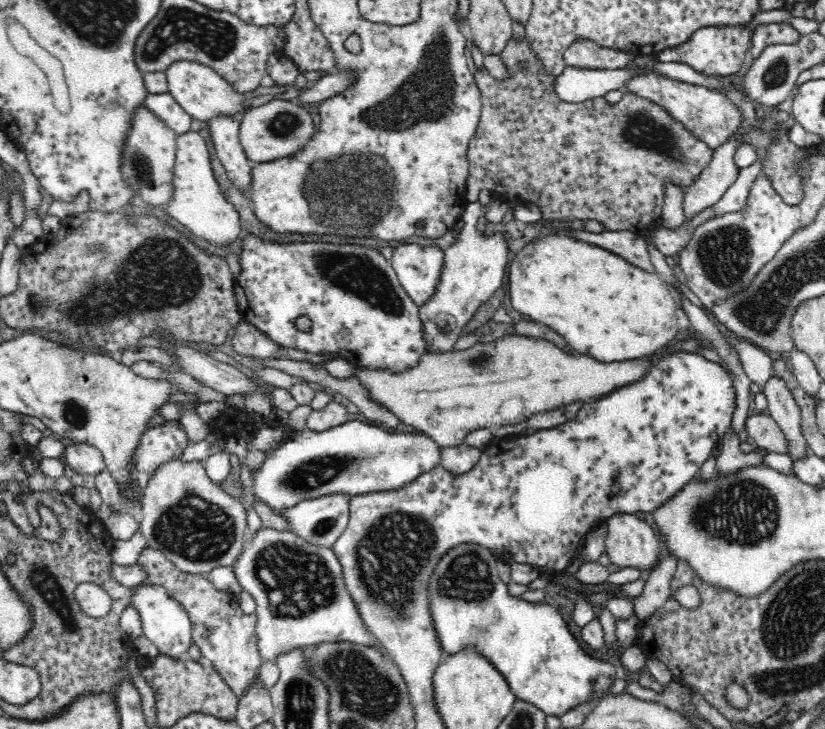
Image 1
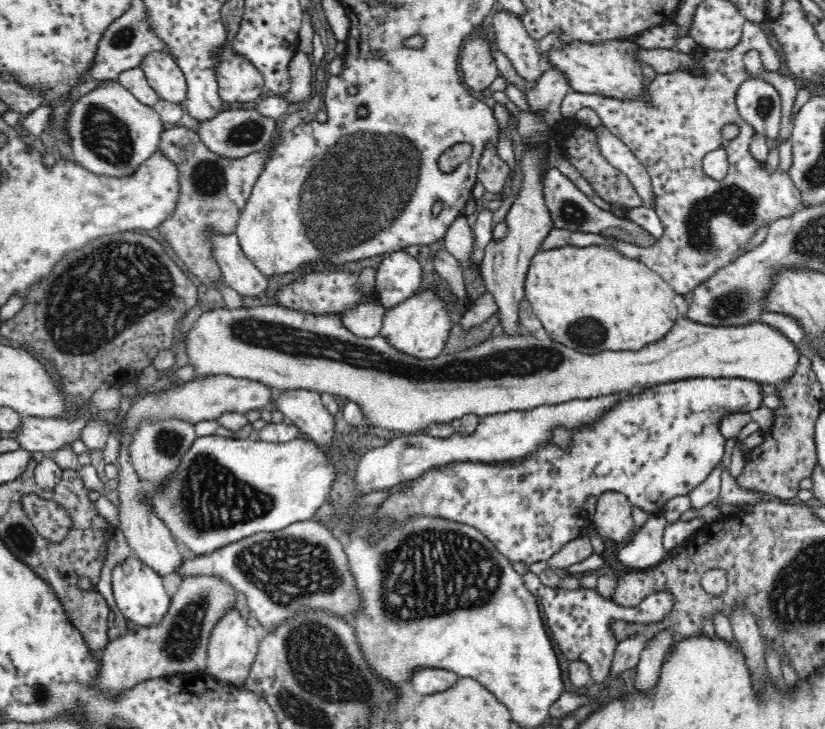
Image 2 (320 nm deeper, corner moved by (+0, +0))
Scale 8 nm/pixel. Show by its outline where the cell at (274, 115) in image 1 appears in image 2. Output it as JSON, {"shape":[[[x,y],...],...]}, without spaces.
{"shape":[[[235,109],[218,112],[208,120],[200,120],[196,132],[210,152],[227,159],[237,159],[262,150],[270,141],[274,126],[274,119],[262,116],[256,109]]]}

